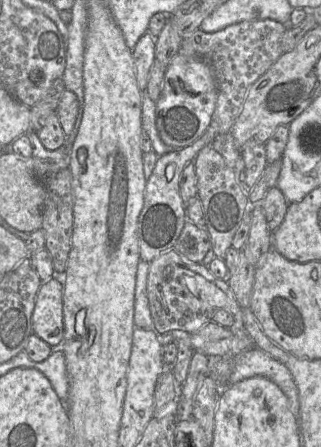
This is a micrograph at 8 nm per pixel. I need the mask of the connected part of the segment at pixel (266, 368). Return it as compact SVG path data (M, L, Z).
M252 348L235 358L228 386L252 377L264 377L275 383L287 397L289 408L300 429L299 392L288 368L258 348Z

